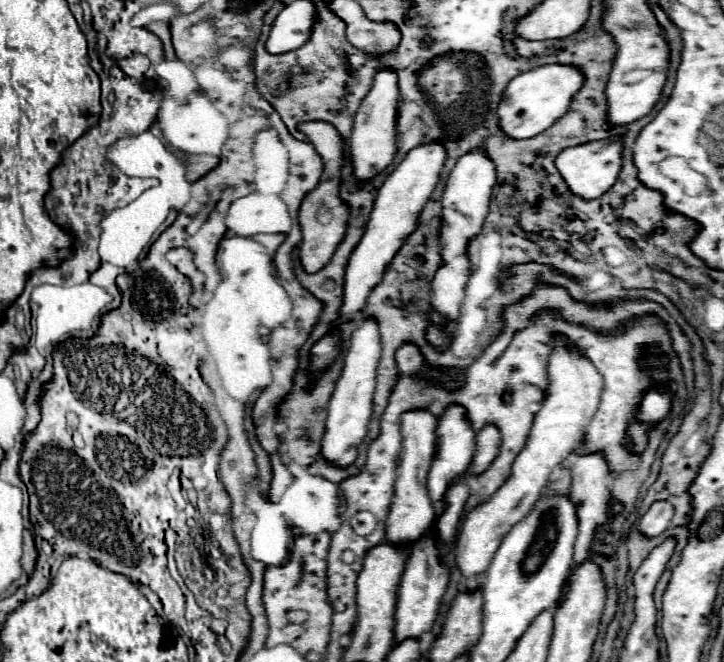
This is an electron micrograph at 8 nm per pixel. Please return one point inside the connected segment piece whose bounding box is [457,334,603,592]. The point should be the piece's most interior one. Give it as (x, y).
(572, 395)

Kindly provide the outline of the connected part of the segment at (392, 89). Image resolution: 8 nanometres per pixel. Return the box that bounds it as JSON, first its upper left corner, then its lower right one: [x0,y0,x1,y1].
[349,70,399,180]

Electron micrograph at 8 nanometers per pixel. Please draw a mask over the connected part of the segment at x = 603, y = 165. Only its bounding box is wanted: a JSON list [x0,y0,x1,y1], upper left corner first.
[555,136,623,200]

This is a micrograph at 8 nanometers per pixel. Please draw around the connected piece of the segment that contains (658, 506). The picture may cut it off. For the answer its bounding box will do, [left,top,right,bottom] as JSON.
[639,500,673,536]

